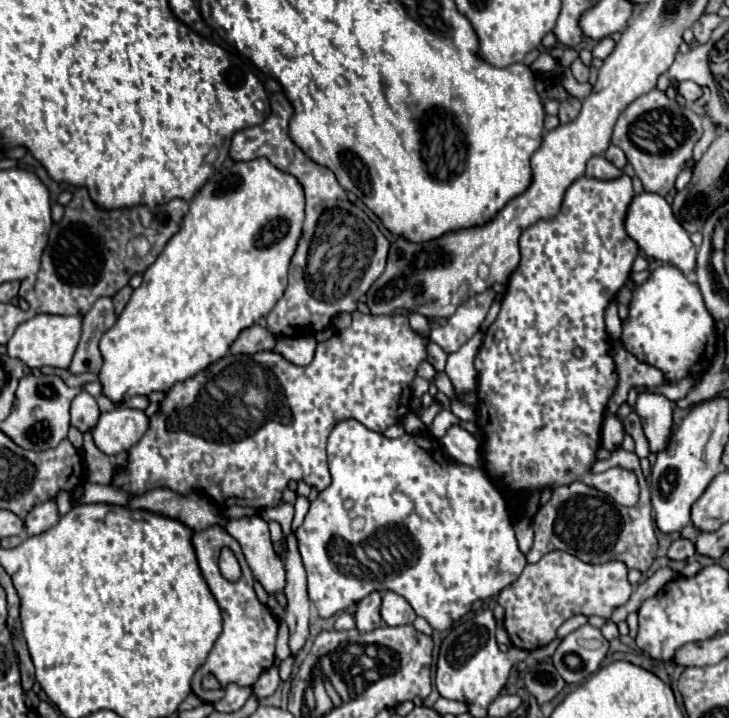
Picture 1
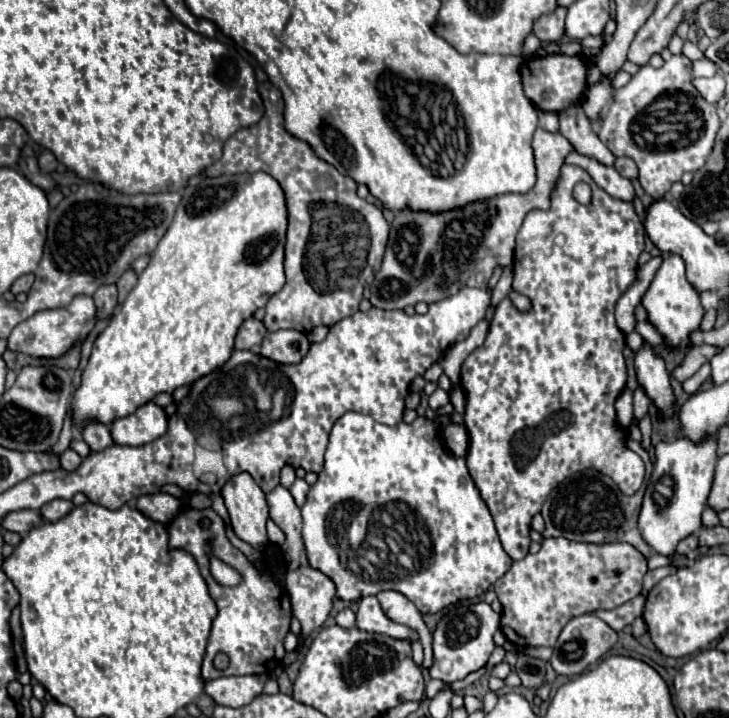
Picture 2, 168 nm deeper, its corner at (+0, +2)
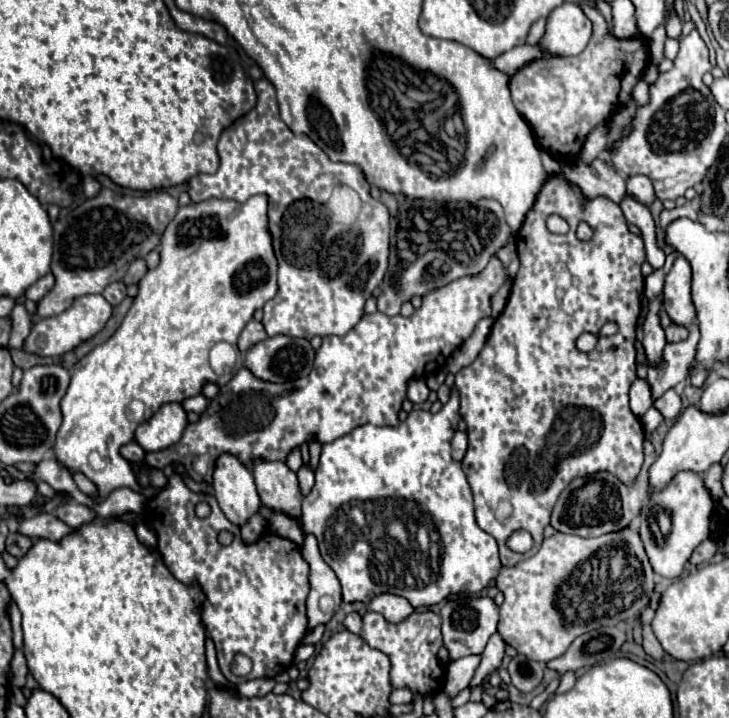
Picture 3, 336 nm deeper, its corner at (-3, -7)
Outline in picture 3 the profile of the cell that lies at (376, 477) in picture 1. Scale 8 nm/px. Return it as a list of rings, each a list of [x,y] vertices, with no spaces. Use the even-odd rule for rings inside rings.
[[[451,389],[449,401],[435,415],[429,413],[429,411],[411,411],[409,417],[407,417],[407,421],[403,421],[399,427],[375,427],[375,425],[365,423],[361,427],[355,427],[351,433],[335,439],[333,443],[323,445],[319,467],[315,471],[315,487],[303,499],[301,527],[303,527],[303,533],[305,535],[315,535],[317,537],[323,561],[335,571],[335,575],[337,575],[337,579],[339,579],[339,583],[343,587],[343,601],[345,603],[359,601],[359,603],[369,605],[373,597],[383,595],[383,593],[391,593],[391,595],[405,597],[415,609],[419,609],[419,607],[437,605],[443,599],[447,599],[449,595],[481,593],[491,581],[497,579],[497,575],[499,575],[499,571],[503,567],[501,561],[499,561],[497,541],[477,525],[475,515],[473,515],[473,495],[471,495],[467,477],[463,473],[461,463],[451,457],[451,445],[449,445],[449,441],[451,441],[451,437],[453,437],[453,433],[457,429],[459,419],[461,419],[461,415],[459,415],[459,395],[457,395],[457,389]]]

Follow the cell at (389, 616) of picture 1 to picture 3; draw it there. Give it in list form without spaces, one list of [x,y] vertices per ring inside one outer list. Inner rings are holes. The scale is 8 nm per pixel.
[[[389,593],[377,595],[377,597],[369,603],[369,609],[381,613],[389,623],[401,623],[401,619],[407,619],[407,617],[415,611],[405,597],[389,595]]]

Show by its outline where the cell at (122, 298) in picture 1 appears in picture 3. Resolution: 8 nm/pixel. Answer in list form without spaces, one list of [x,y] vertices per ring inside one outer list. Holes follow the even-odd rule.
[[[137,259],[137,261],[133,261],[133,263],[129,265],[129,269],[127,269],[125,277],[123,277],[123,283],[125,283],[127,287],[129,287],[129,285],[137,285],[137,283],[143,279],[145,273],[147,273],[145,261],[143,261],[143,259]]]

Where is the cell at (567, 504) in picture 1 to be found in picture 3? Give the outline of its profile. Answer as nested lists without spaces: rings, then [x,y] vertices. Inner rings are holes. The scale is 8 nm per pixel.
[[[645,441],[645,467],[639,473],[639,479],[633,487],[623,485],[611,473],[595,473],[589,477],[577,477],[565,491],[559,495],[553,513],[551,527],[559,533],[579,535],[579,537],[597,537],[613,531],[623,531],[639,515],[639,509],[649,491],[649,467],[655,463],[655,449],[651,441]]]

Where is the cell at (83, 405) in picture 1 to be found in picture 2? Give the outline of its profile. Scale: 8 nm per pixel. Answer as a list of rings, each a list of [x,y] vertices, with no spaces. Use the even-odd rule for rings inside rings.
[[[86,426],[82,438],[90,446],[90,450],[104,450],[114,444],[108,426]]]

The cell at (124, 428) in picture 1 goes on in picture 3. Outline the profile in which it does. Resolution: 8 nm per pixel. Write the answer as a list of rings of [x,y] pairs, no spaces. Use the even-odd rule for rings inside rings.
[[[167,403],[151,419],[137,425],[135,441],[145,451],[161,451],[181,439],[185,425],[187,413],[181,403]]]

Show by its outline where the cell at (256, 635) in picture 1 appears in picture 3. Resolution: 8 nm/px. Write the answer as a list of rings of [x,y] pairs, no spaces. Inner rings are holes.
[[[173,475],[157,497],[147,499],[145,521],[157,533],[157,549],[167,569],[185,585],[201,585],[205,593],[201,615],[215,643],[221,673],[231,683],[283,673],[293,663],[295,649],[307,631],[305,599],[309,593],[309,567],[299,547],[271,531],[265,531],[257,543],[245,545],[239,527],[225,519],[215,497],[189,491],[179,475]],[[201,501],[207,501],[211,507],[211,515],[205,519],[195,515],[195,505]],[[221,531],[233,533],[231,545],[221,545],[217,541]],[[237,653],[249,655],[253,661],[253,671],[247,677],[231,673],[231,661]]]

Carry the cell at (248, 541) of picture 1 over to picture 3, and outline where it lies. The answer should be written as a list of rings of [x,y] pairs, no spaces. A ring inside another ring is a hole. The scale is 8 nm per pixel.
[[[221,455],[213,473],[215,497],[231,523],[243,527],[261,507],[253,473],[233,455]]]

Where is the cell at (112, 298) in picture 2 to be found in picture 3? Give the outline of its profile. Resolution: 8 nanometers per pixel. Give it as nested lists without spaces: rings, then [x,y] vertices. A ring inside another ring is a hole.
[[[115,281],[101,295],[111,303],[111,307],[117,307],[127,297],[127,287],[121,281]]]

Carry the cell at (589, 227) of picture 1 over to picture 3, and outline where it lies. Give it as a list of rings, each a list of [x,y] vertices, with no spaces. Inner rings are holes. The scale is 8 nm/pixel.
[[[551,175],[517,233],[517,251],[521,267],[513,279],[505,309],[493,323],[491,335],[479,357],[455,375],[455,387],[461,397],[459,413],[467,423],[469,435],[469,449],[461,465],[475,497],[477,523],[497,539],[501,563],[505,567],[513,567],[539,551],[553,503],[575,477],[607,471],[617,475],[625,485],[633,485],[643,463],[643,427],[631,413],[627,397],[631,383],[637,379],[635,321],[645,285],[641,275],[641,265],[645,263],[643,239],[629,231],[617,203],[609,203],[609,199],[593,199],[593,203],[581,207],[577,187],[573,187],[573,183],[563,175]],[[553,213],[561,215],[569,223],[565,235],[553,235],[545,227],[547,217]],[[581,221],[595,229],[595,235],[589,241],[579,241],[575,237],[575,229]],[[607,321],[615,321],[619,331],[611,337],[599,339],[593,351],[581,353],[575,347],[577,337],[585,331],[597,333]],[[555,419],[557,433],[549,433]],[[497,503],[511,505],[511,515],[503,521],[497,519]],[[519,529],[529,531],[535,541],[527,553],[515,553],[507,547],[507,539]]]

